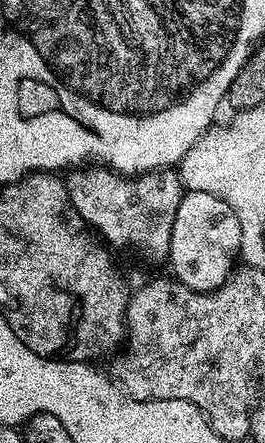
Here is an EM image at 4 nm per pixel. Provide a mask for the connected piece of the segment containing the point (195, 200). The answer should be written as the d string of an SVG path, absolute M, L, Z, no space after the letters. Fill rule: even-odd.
M187 191L182 196L179 211L175 211L175 223L171 227L167 265L173 268L172 276L191 291L209 293L234 272L240 251L241 232L235 211L218 196Z

